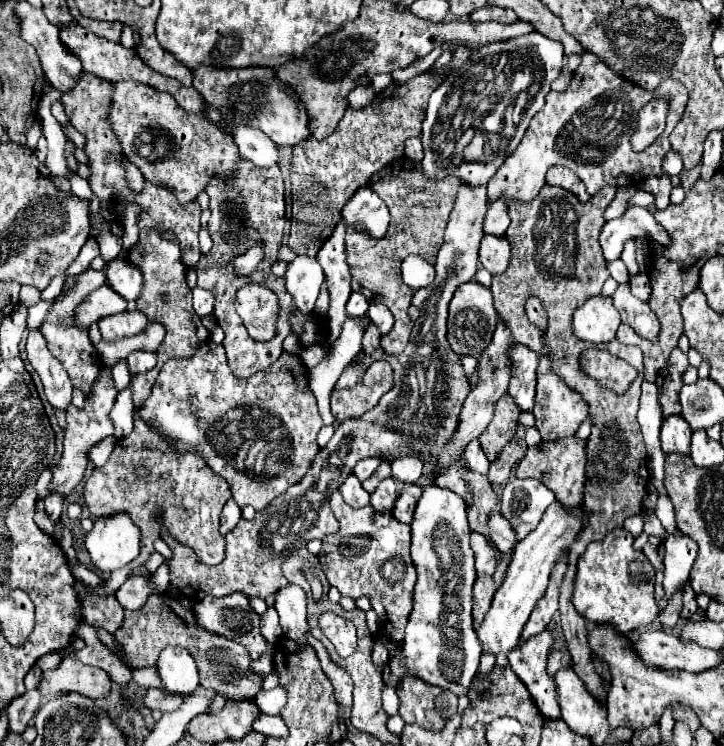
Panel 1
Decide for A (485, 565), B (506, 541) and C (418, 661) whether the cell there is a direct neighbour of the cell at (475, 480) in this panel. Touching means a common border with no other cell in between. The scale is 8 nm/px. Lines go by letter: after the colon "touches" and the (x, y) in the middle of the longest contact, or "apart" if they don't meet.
A: touches (479, 532)
B: touches (486, 519)
C: touches (466, 516)

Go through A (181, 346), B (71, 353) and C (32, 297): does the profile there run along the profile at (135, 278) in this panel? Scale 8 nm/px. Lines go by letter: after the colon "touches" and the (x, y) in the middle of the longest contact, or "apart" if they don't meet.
A: touches (141, 275)
B: touches (104, 276)
C: apart

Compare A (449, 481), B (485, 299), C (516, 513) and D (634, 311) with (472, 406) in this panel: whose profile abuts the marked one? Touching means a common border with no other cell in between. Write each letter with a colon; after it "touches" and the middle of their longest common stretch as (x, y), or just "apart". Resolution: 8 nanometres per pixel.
A: touches (447, 470)
B: touches (491, 339)
C: apart
D: apart

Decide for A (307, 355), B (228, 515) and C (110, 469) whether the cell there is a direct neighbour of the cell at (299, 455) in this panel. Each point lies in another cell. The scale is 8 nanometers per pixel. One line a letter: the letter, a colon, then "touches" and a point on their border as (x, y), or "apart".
A: touches (302, 362)
B: touches (236, 503)
C: touches (208, 466)

